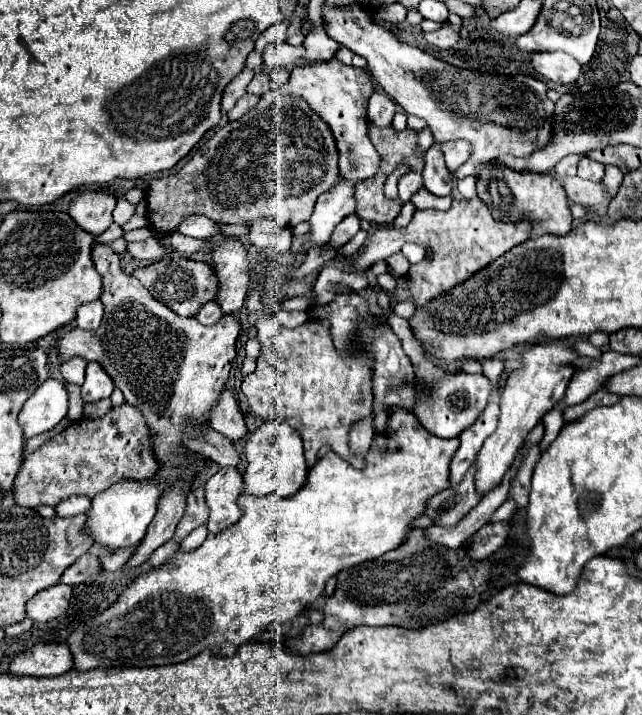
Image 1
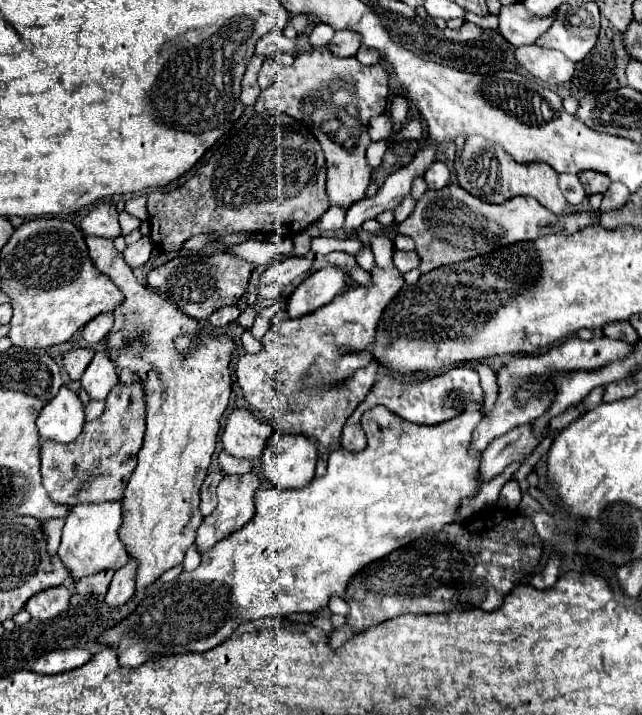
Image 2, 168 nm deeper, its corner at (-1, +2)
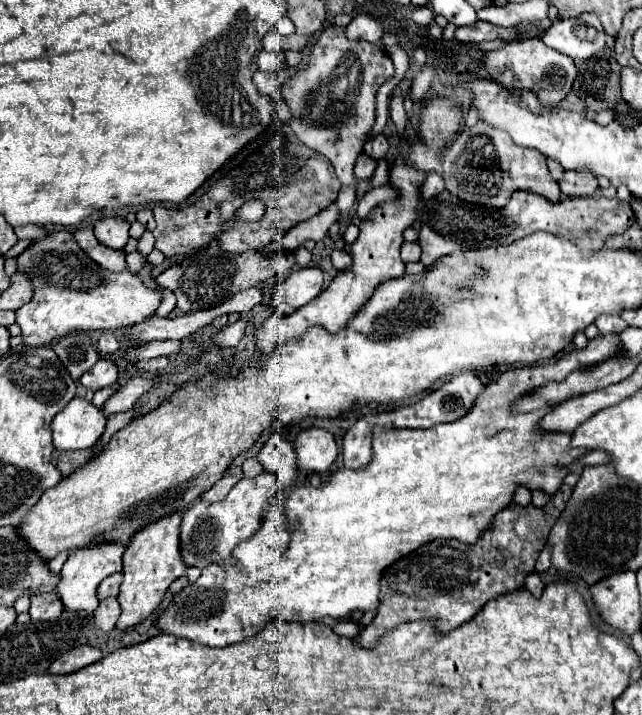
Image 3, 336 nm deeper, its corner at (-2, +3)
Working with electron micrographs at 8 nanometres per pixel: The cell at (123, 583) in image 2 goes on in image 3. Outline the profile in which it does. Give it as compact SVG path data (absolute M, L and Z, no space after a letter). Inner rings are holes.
M117 597L101 601L97 611L95 611L95 627L109 633L115 627L115 623L119 619L119 613L121 613L121 607L119 607Z

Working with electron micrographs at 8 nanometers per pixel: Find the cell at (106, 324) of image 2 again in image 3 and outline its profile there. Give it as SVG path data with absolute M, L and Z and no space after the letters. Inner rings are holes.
M105 333L105 335L101 335L101 339L97 341L97 351L99 351L101 355L117 353L117 351L119 351L119 341L117 341L111 333Z

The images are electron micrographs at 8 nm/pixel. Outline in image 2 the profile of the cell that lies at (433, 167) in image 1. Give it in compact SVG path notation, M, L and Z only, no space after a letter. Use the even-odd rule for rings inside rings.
M434 162L434 164L426 170L424 180L428 182L428 188L440 190L440 188L444 188L444 186L450 184L450 168L448 168L444 162Z

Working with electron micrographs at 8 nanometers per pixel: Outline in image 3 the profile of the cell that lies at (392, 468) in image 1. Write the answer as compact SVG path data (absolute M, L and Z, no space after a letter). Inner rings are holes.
M605 335L605 337L595 337L593 341L589 341L589 345L585 349L571 349L567 353L563 353L561 359L557 359L555 363L551 365L535 365L535 367L523 367L523 369L511 369L507 373L503 373L497 381L491 381L481 399L477 399L477 407L473 407L473 411L469 411L469 415L465 415L465 419L457 421L457 423L443 423L443 425L435 425L431 429L375 429L375 433L372 435L372 448L373 448L373 461L367 469L363 471L349 471L345 467L341 467L331 479L329 483L321 485L321 487L311 487L311 485L295 485L285 501L285 505L281 505L281 499L273 499L273 505L269 507L269 511L265 511L265 523L261 525L261 531L257 531L257 535L253 535L253 539L241 543L241 547L237 547L237 551L233 551L233 555L237 555L237 567L207 567L203 571L203 575L195 581L195 583L189 583L181 593L177 593L173 597L173 603L169 609L165 609L161 615L159 615L159 627L165 631L165 633L171 633L171 635L177 635L177 637L185 637L185 639L191 639L191 641L197 641L197 643L203 643L203 645L209 645L209 647L225 647L225 645L231 645L231 643L241 643L243 639L249 639L253 635L257 635L267 621L321 621L323 617L335 617L335 619L341 619L341 617L347 617L351 615L353 611L361 609L361 611L367 611L367 609L377 609L377 603L379 603L379 589L381 589L381 575L383 571L393 565L395 561L399 561L401 557L413 553L415 549L419 549L421 545L425 543L431 543L435 539L443 539L443 541L449 541L449 539L457 539L461 543L467 543L467 545L475 545L479 541L479 537L493 525L493 515L501 513L503 509L511 507L513 505L513 493L517 487L527 487L529 491L537 491L541 489L549 495L553 495L557 492L557 489L561 486L561 481L565 479L565 475L569 473L567 467L571 463L575 463L577 459L581 459L587 449L573 449L571 447L571 433L557 433L557 431L543 431L539 427L539 421L543 415L547 415L554 406L537 409L537 411L527 411L527 413L513 413L513 401L521 399L521 395L529 395L533 389L537 387L543 387L551 381L565 381L565 377L571 373L571 371L577 371L577 369L585 369L585 367L593 367L593 365L599 365L603 363L605 359L611 359L613 355L617 355L621 351L621 341L617 339L619 335ZM545 457L551 459L551 463L545 463ZM277 519L285 519L289 525L291 525L291 541L289 541L289 549L283 553L283 555L277 555L277 549L275 549L275 541L273 541L273 521Z

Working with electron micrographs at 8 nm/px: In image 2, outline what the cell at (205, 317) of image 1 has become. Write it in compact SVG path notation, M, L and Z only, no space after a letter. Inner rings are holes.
M224 306L224 308L218 308L218 310L208 318L208 322L210 322L214 328L222 328L222 326L234 322L238 316L240 316L240 310L238 310L236 306Z

